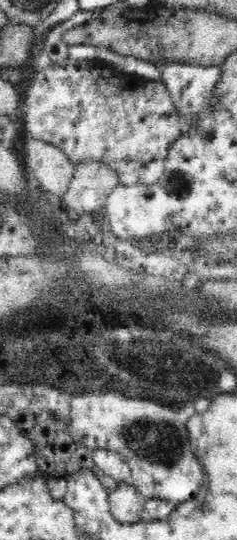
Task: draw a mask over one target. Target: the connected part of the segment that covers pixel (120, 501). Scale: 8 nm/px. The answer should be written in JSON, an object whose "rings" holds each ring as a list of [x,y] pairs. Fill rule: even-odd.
{"rings":[[[128,481],[119,483],[115,490],[108,493],[108,506],[111,515],[122,523],[141,521],[147,500]]]}

